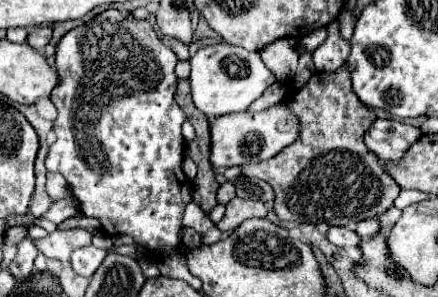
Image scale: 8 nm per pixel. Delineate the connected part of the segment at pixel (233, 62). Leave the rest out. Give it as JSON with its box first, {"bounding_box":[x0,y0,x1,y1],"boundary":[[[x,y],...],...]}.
{"bounding_box":[191,43,275,119],"boundary":[[[215,43],[199,49],[191,57],[191,95],[201,113],[209,119],[247,111],[249,105],[263,95],[263,91],[275,83],[271,71],[263,65],[259,53],[245,51],[229,43]]]}

